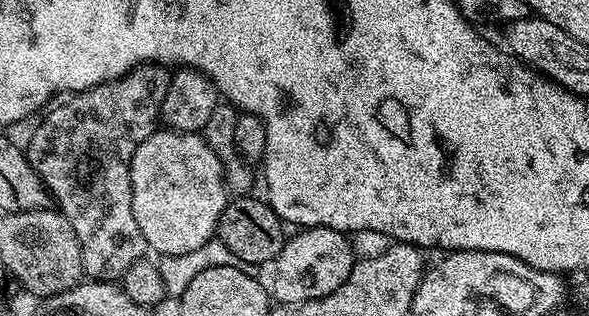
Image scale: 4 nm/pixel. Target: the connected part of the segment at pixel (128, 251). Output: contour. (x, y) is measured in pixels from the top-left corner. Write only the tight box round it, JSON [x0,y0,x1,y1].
[24,64,171,281]

